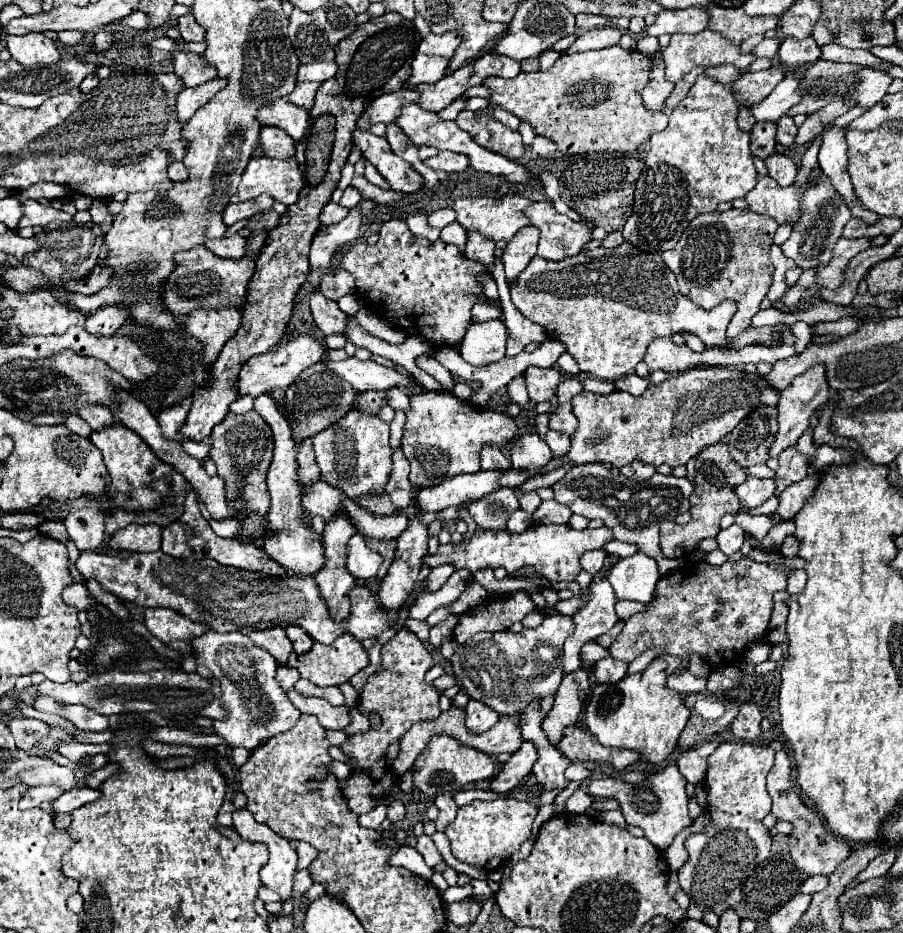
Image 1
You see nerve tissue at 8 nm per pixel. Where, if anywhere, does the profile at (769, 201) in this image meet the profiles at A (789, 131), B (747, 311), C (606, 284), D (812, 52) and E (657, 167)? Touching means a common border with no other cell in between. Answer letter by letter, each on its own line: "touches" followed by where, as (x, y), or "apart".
A: apart
B: touches (764, 214)
C: apart
D: apart
E: touches (752, 187)

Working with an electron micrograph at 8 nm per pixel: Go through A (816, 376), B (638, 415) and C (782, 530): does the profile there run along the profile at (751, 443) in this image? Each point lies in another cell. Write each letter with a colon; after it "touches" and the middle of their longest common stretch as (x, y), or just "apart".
A: touches (775, 434)
B: touches (750, 412)
C: apart

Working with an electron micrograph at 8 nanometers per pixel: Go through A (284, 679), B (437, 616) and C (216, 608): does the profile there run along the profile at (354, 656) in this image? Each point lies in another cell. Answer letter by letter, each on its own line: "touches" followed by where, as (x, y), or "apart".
A: touches (294, 668)
B: apart
C: touches (337, 637)

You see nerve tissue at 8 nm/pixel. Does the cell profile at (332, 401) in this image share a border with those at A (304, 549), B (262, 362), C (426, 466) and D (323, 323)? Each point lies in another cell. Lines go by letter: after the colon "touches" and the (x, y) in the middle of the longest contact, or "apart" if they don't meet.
A: touches (290, 429)
B: touches (300, 373)
C: apart
D: apart

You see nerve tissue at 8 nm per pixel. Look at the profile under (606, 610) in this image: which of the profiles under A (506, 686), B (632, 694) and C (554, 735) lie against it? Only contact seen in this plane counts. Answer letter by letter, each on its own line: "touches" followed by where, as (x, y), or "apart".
A: touches (563, 644)
B: apart
C: touches (571, 671)

